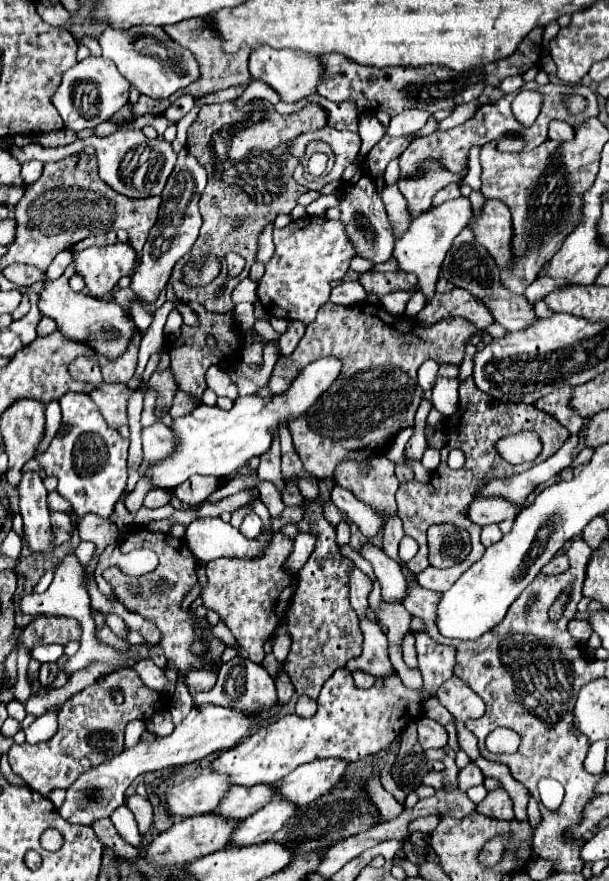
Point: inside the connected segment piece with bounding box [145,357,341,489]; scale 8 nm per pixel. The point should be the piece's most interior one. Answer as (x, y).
(210, 441)

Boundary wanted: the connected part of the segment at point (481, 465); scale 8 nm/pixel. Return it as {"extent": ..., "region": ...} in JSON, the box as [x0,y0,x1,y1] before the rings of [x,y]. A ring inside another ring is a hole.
{"extent":[397,379,569,577],"region":[[[465,379],[459,387],[459,411],[455,417],[451,417],[453,421],[453,431],[449,433],[449,441],[447,445],[441,449],[441,457],[443,463],[439,465],[439,469],[433,473],[431,481],[427,485],[419,483],[419,481],[409,481],[409,483],[401,483],[397,489],[397,507],[399,507],[399,517],[403,521],[403,529],[405,535],[413,537],[419,543],[419,551],[417,555],[405,563],[405,567],[409,571],[421,573],[425,567],[429,567],[427,561],[427,529],[431,525],[442,523],[453,523],[459,525],[463,529],[469,531],[471,535],[471,543],[473,543],[473,551],[469,555],[467,561],[459,563],[459,577],[461,573],[465,573],[485,551],[485,547],[479,541],[479,533],[481,527],[475,527],[475,523],[467,523],[467,519],[463,519],[463,507],[467,507],[473,501],[473,495],[479,487],[483,487],[487,481],[497,479],[497,477],[511,477],[517,475],[521,471],[527,469],[527,465],[511,465],[507,461],[503,461],[499,457],[499,453],[495,451],[495,443],[497,439],[515,433],[515,431],[523,431],[523,429],[533,429],[541,441],[543,441],[543,451],[539,455],[539,463],[545,461],[547,457],[551,457],[551,453],[555,453],[557,449],[561,449],[561,445],[569,439],[569,431],[559,425],[559,421],[555,421],[551,415],[535,409],[533,405],[503,405],[503,403],[495,403],[491,401],[491,397],[483,395],[483,391],[479,391],[473,383],[473,379]],[[451,449],[461,449],[465,453],[465,465],[461,469],[449,469],[447,467],[447,455]]]}

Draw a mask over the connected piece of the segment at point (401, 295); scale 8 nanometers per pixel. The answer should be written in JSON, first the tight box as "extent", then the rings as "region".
{"extent":[379,285,419,315],"region":[[[417,285],[413,291],[397,291],[397,293],[389,293],[389,295],[381,297],[379,301],[381,301],[383,309],[387,309],[391,315],[403,315],[407,301],[409,301],[417,291],[419,291],[419,285]]]}

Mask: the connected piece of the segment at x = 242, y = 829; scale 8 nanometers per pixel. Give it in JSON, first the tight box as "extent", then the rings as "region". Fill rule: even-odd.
{"extent":[227,803,297,847],"region":[[[267,803],[255,815],[241,821],[239,827],[235,827],[227,847],[249,847],[269,841],[271,835],[275,835],[275,831],[279,831],[279,827],[283,827],[283,823],[291,817],[293,809],[297,807],[291,807],[291,803]]]}

